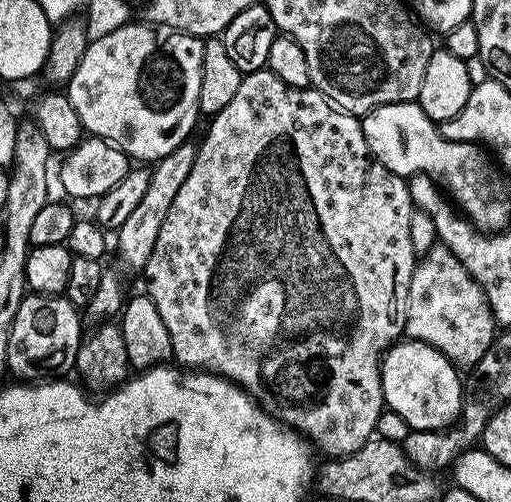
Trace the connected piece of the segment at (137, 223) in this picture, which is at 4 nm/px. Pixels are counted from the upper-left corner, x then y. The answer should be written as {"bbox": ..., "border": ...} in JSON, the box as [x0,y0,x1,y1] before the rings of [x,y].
{"bbox":[116,143,198,270],"border":[[[187,143],[176,147],[168,155],[164,155],[157,161],[150,172],[148,181],[148,191],[140,199],[140,204],[134,210],[128,219],[116,231],[118,237],[118,257],[130,269],[145,270],[149,257],[152,255],[152,247],[156,247],[156,239],[160,235],[160,227],[172,208],[172,199],[176,199],[176,194],[180,192],[180,186],[184,179],[192,171],[192,163],[198,158],[198,145]]]}

